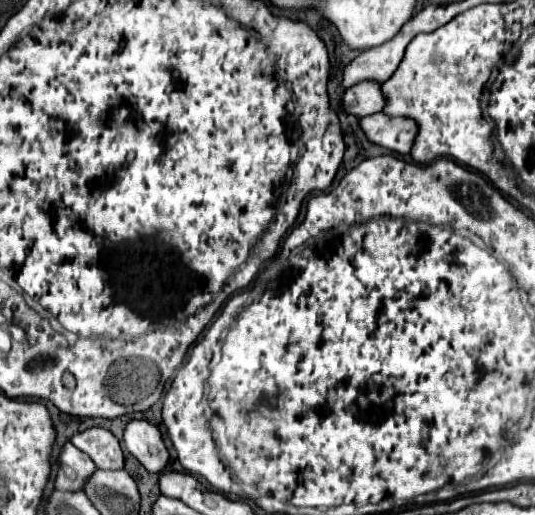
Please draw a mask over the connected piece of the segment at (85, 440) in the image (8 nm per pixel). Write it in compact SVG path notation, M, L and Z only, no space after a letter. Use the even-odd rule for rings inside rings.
M91 427L71 437L71 443L87 453L99 469L121 469L123 453L115 435L107 429Z

